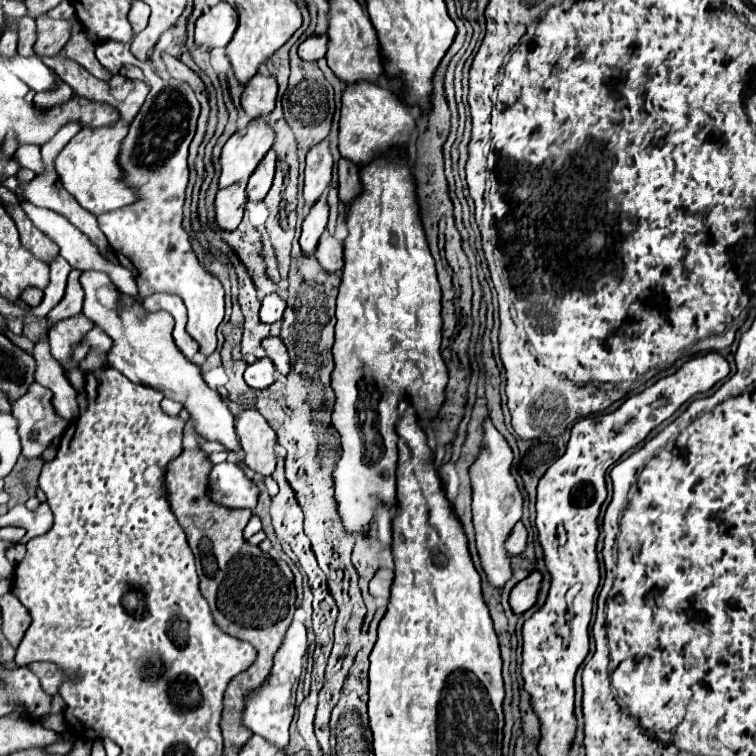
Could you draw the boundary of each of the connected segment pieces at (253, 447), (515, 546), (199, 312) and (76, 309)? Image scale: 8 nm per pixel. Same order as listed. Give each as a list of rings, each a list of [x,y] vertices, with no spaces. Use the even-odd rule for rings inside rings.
[[[244,410],[236,418],[236,434],[246,454],[244,464],[262,476],[270,476],[276,468],[276,432],[268,426],[260,412]]]
[[[518,522],[506,542],[506,550],[512,554],[512,556],[520,556],[524,550],[526,550],[526,540],[528,540],[528,532],[524,528],[522,522]]]
[[[154,74],[146,76],[146,82],[150,86],[150,92],[136,114],[136,118],[130,124],[130,132],[122,142],[120,148],[120,166],[124,172],[124,180],[130,182],[132,186],[140,188],[140,200],[124,206],[120,210],[100,214],[98,216],[98,226],[108,238],[108,244],[116,252],[118,260],[122,262],[124,268],[136,270],[136,282],[140,288],[140,296],[146,298],[156,292],[172,292],[178,294],[186,308],[188,308],[188,324],[186,330],[188,334],[200,344],[202,354],[212,354],[216,350],[216,328],[224,318],[224,288],[216,276],[206,272],[202,264],[198,262],[188,232],[182,228],[182,208],[186,200],[186,186],[188,186],[188,146],[190,140],[194,138],[196,130],[196,120],[200,114],[200,104],[192,92],[192,88],[176,78],[162,80]]]
[[[72,270],[72,272],[70,272],[66,294],[64,294],[64,298],[60,300],[60,304],[48,314],[48,318],[50,318],[48,324],[54,324],[54,320],[64,320],[64,318],[70,318],[70,316],[80,314],[80,310],[82,310],[82,298],[84,298],[82,286],[80,286],[80,282],[78,282],[80,274],[82,274],[82,272],[78,272],[78,270]]]

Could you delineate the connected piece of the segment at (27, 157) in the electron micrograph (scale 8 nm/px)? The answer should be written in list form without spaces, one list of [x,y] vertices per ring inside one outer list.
[[[20,146],[16,150],[16,160],[24,168],[32,168],[36,174],[42,174],[44,172],[42,156],[40,156],[40,146]]]

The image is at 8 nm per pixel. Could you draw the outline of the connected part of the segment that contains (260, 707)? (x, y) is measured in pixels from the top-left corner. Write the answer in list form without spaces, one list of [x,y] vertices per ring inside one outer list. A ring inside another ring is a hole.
[[[294,620],[292,626],[288,628],[284,644],[280,646],[280,650],[274,656],[274,666],[272,666],[270,676],[246,700],[246,708],[244,708],[244,716],[242,716],[244,724],[254,734],[266,738],[268,742],[272,742],[276,746],[286,746],[288,744],[288,728],[290,728],[294,708],[296,708],[296,688],[298,688],[298,682],[300,682],[300,672],[302,672],[306,646],[308,646],[306,626],[298,620]]]

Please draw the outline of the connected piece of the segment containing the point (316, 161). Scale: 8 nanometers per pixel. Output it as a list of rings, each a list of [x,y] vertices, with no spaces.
[[[328,140],[318,142],[316,146],[312,146],[306,154],[306,180],[304,180],[304,198],[306,198],[306,208],[304,212],[308,212],[308,208],[326,192],[330,178],[332,178],[332,152],[328,148]]]

